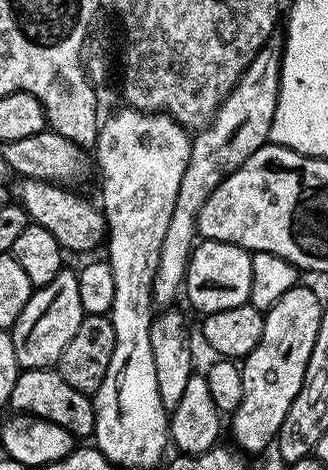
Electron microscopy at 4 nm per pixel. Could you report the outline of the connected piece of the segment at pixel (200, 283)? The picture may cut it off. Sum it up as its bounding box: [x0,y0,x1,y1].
[183,240,251,315]

